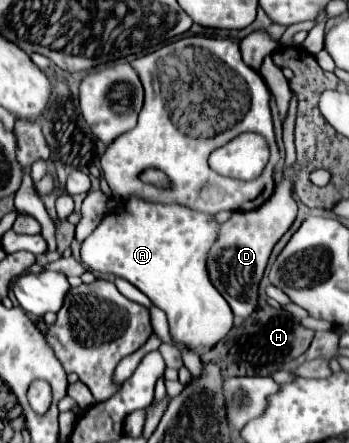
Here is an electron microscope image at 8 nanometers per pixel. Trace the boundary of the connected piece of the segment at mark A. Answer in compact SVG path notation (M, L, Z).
M129 196L123 202L123 212L109 212L101 224L91 232L91 236L81 244L81 260L91 272L105 276L119 276L139 288L149 300L167 314L171 336L193 350L207 350L215 346L233 326L233 312L227 300L217 292L209 278L207 256L219 238L221 222L213 214L193 210L189 206L171 202L149 202L141 196Z

